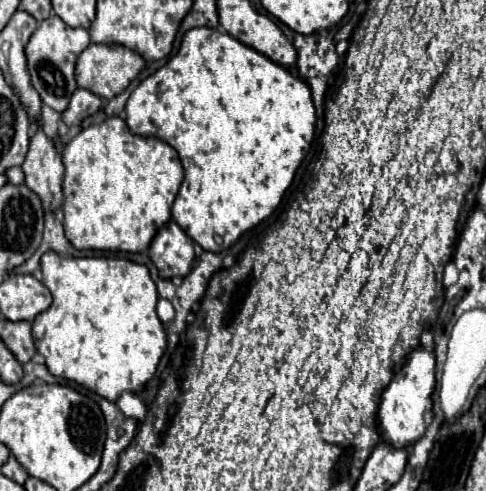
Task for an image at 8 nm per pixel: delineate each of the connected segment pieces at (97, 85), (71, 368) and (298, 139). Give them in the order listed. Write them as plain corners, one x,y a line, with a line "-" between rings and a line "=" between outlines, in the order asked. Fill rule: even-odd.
90,44
76,62
76,82
80,88
94,92
100,98
112,100
128,88
128,84
146,68
144,58
120,44
=
46,252
42,256
42,276
44,276
44,286
50,290
54,302
46,312
36,316
36,320
32,322
32,330
34,330
36,350
46,358
46,368
50,370
50,374
66,378
70,382
76,382
76,384
96,392
98,396
102,396
106,400
118,400
120,392
138,392
154,376
156,366
158,366
158,362
166,350
166,332
164,332
160,318
156,316
158,292
156,292
156,284
152,282
152,278
148,274
148,268
142,264
134,264
126,258
98,258
98,256
94,256
94,258
70,258
70,256
60,256
56,252
=
192,28
184,34
184,40
180,44
180,50
176,56
172,56
160,70
156,70
152,76
148,76
146,80
142,80
136,90
130,94
128,102
126,102
126,122
132,134
136,136
156,136
162,142
170,144
178,156
180,162
184,166
184,184
180,186
180,192
174,200
172,206
172,220
176,220
176,224
180,224
180,228
196,242
200,244
206,252
220,252
220,250
228,250
232,244
238,242
238,238
252,230
256,224
260,224
262,220
266,220
276,206
280,204
284,192
290,188
296,168
300,166
300,162
304,160
312,138
314,138
314,122
316,122
316,114
314,114
314,104
312,104
312,96
310,96
310,88
302,82
300,76
292,74
288,68
282,68
280,64
274,64
272,60
268,60
266,56
262,56
260,52
244,46
242,42
238,42
236,38
232,38
230,34
222,34
220,30
212,30
212,28
-
216,236
222,238
222,246
216,244

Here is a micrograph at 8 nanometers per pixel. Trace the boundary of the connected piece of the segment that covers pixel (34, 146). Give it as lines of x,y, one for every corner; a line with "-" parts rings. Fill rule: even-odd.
38,126
30,136
30,150
22,164
26,174
26,186
40,196
46,212
56,212
64,202
62,174
64,166
52,140

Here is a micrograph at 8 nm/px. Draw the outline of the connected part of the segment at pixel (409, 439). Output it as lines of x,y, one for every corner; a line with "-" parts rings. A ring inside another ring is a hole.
420,344
408,354
406,364
392,378
392,382
382,394
382,402
378,408
382,440
390,442
396,448
404,448
404,446
412,446
416,440
422,438
422,434
426,432
426,428
434,418
432,412
434,386
436,386
436,354
434,350
428,350

